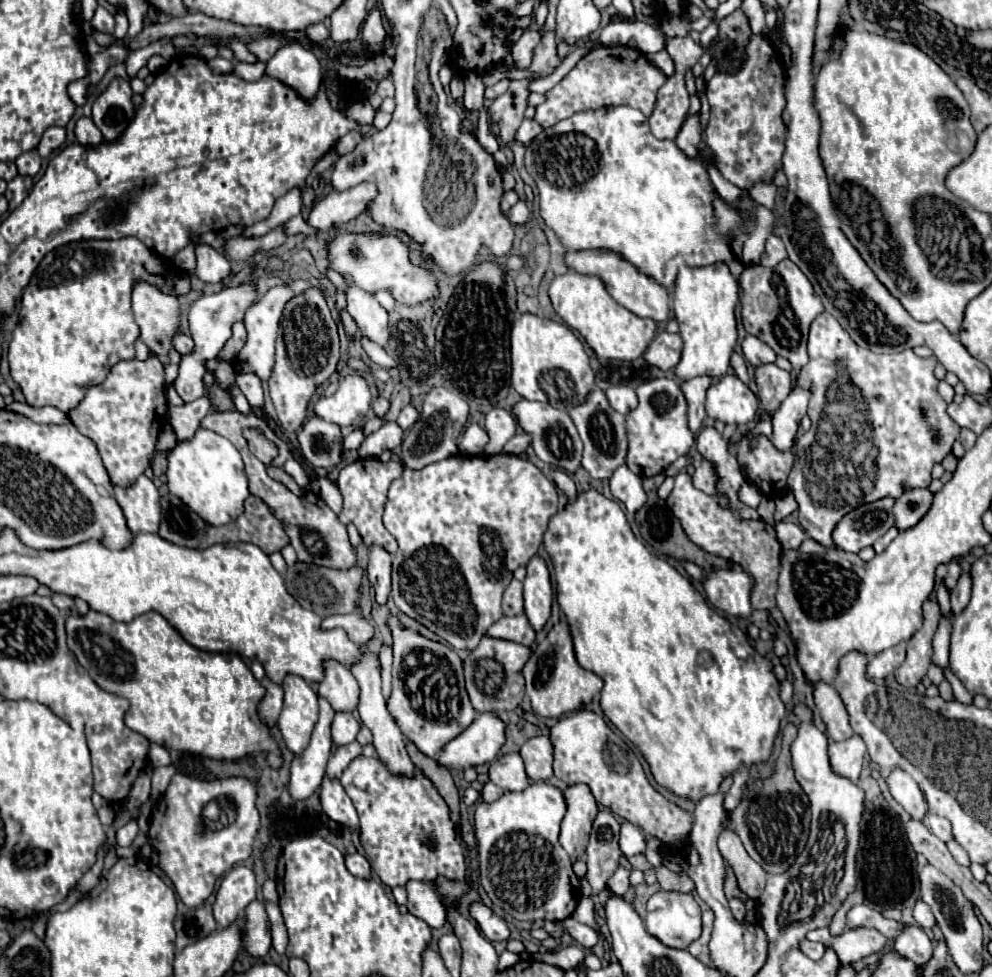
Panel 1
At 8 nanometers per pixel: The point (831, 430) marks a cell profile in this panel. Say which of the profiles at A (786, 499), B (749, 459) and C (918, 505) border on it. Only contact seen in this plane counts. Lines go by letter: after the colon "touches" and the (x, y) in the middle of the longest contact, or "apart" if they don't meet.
A: touches (794, 497)
B: touches (791, 468)
C: touches (919, 487)

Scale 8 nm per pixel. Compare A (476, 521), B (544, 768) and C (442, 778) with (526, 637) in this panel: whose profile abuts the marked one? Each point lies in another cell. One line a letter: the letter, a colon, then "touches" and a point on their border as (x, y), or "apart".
A: touches (492, 624)
B: apart
C: apart

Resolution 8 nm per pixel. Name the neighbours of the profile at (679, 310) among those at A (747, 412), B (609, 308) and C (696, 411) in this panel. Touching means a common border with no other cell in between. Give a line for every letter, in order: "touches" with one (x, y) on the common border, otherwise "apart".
A: touches (722, 375)
B: apart
C: touches (699, 375)

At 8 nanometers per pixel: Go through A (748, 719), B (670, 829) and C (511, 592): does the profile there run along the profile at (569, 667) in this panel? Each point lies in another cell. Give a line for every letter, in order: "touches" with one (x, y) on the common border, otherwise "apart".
A: touches (576, 657)
B: touches (568, 713)
C: apart

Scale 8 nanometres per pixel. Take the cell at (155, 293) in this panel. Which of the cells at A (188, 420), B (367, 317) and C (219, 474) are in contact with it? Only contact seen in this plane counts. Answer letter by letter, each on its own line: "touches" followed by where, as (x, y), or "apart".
A: apart
B: apart
C: apart

